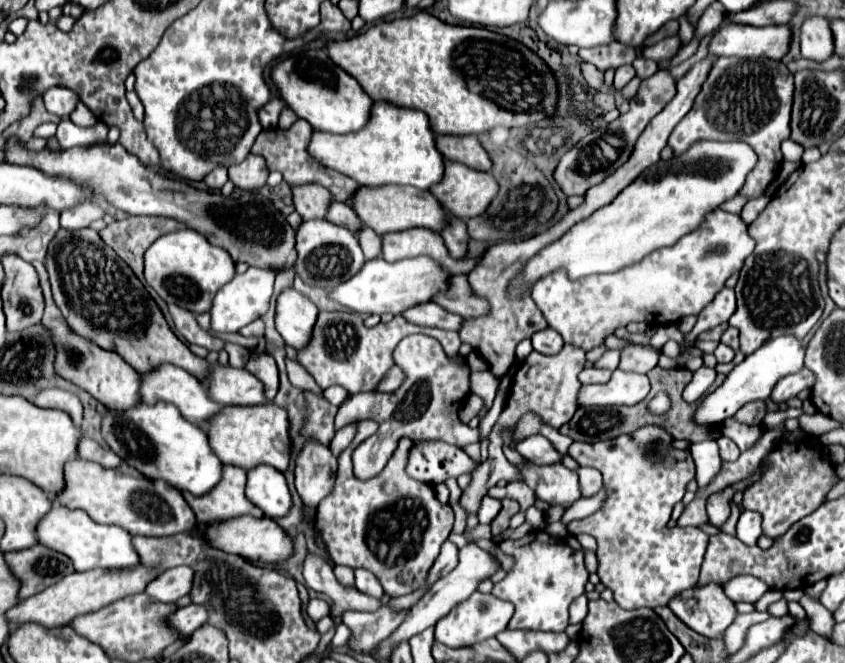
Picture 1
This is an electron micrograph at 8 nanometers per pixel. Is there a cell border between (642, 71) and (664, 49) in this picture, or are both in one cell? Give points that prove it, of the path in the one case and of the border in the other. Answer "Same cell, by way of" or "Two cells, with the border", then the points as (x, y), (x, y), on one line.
Two cells, with the border (640, 54), (644, 58), (655, 60), (658, 63)

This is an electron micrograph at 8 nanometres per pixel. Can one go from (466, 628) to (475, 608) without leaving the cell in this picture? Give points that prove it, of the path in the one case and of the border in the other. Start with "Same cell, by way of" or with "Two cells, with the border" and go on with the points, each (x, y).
Same cell, by way of (472, 619)

